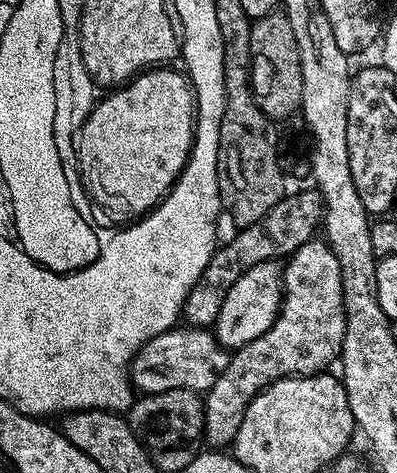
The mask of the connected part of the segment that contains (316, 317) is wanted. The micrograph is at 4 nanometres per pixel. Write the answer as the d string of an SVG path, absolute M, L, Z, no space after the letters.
M324 239L308 240L303 246L299 246L299 250L295 250L292 256L288 257L284 265L281 311L278 312L271 330L267 330L267 334L259 334L255 342L236 349L230 355L229 364L215 382L215 386L211 386L209 391L204 393L204 443L213 450L228 449L232 445L235 434L239 434L239 426L243 422L250 402L276 380L282 380L288 376L316 376L318 372L326 371L330 367L328 364L332 360L334 363L340 357L346 330L345 287L341 277L339 258Z

